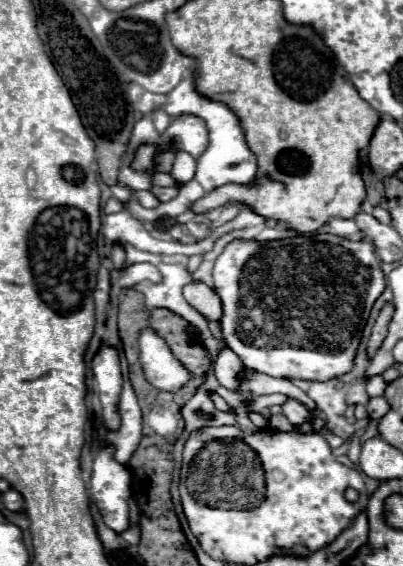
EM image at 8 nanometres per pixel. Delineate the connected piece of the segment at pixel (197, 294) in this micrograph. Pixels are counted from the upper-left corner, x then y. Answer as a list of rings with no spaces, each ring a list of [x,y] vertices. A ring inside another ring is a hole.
[[[190,281],[183,289],[183,296],[207,320],[221,319],[223,311],[220,298],[202,281]]]

